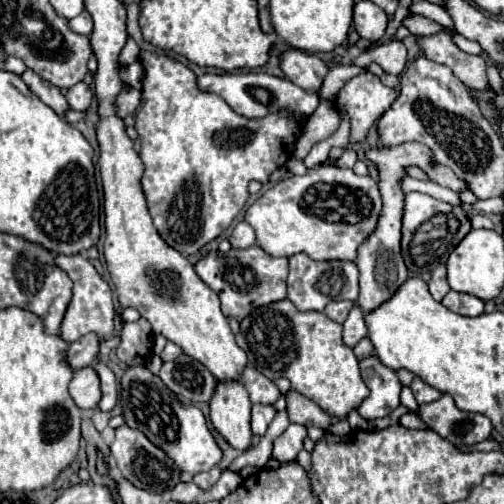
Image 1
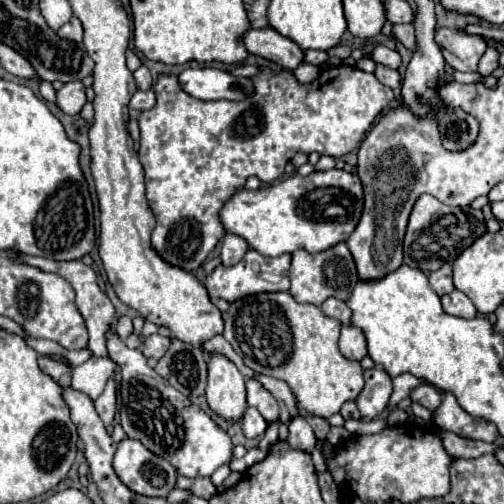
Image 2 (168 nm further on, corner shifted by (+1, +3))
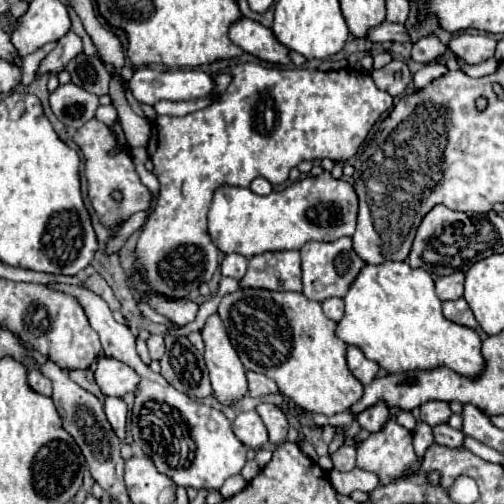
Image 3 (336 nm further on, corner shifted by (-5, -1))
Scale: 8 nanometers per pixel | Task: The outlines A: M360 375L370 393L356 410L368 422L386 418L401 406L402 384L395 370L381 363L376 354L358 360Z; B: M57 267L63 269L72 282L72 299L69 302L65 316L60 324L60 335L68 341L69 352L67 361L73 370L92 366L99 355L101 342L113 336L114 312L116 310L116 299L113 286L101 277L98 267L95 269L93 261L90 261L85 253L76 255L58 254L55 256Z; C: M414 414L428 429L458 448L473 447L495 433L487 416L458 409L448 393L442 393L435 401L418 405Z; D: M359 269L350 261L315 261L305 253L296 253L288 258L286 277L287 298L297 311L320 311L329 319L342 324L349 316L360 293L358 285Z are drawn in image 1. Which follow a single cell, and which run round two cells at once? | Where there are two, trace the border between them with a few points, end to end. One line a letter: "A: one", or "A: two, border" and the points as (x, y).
A: one
B: two, border (102, 341), (92, 331), (69, 343)
C: one
D: two, border (353, 302), (347, 299), (332, 300), (323, 311)

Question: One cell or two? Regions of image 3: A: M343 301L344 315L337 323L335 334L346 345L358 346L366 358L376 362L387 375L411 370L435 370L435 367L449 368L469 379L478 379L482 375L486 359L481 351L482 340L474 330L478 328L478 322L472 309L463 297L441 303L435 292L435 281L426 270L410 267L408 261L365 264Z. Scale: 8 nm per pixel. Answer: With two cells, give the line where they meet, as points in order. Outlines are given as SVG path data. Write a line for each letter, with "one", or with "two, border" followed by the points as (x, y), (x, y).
A: two, border (443, 303), (442, 312), (447, 319), (455, 323), (467, 325), (473, 329)

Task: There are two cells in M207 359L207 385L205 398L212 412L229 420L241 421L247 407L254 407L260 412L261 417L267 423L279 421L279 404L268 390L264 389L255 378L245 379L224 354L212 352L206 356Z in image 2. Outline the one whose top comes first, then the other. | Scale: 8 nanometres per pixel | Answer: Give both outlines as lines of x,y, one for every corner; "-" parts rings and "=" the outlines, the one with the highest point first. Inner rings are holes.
212,352
206,359
208,406
222,418
241,421
247,408
247,379
224,354
=
255,378
245,382
247,407
254,407
267,423
279,421
279,404

